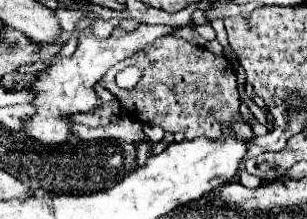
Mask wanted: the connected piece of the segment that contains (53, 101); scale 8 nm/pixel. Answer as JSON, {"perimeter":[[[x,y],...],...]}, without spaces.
{"perimeter":[[[138,24],[134,32],[120,36],[120,38],[96,38],[96,36],[86,36],[80,38],[78,48],[72,56],[60,56],[56,54],[50,68],[38,72],[38,78],[34,82],[32,90],[32,106],[34,114],[24,116],[24,132],[32,140],[44,144],[44,146],[58,146],[70,140],[72,136],[72,122],[70,116],[82,114],[82,112],[94,112],[102,106],[102,100],[98,98],[94,86],[98,80],[106,74],[108,68],[114,64],[136,56],[138,52],[146,50],[154,40],[176,34],[180,26],[166,26],[166,24]]]}

